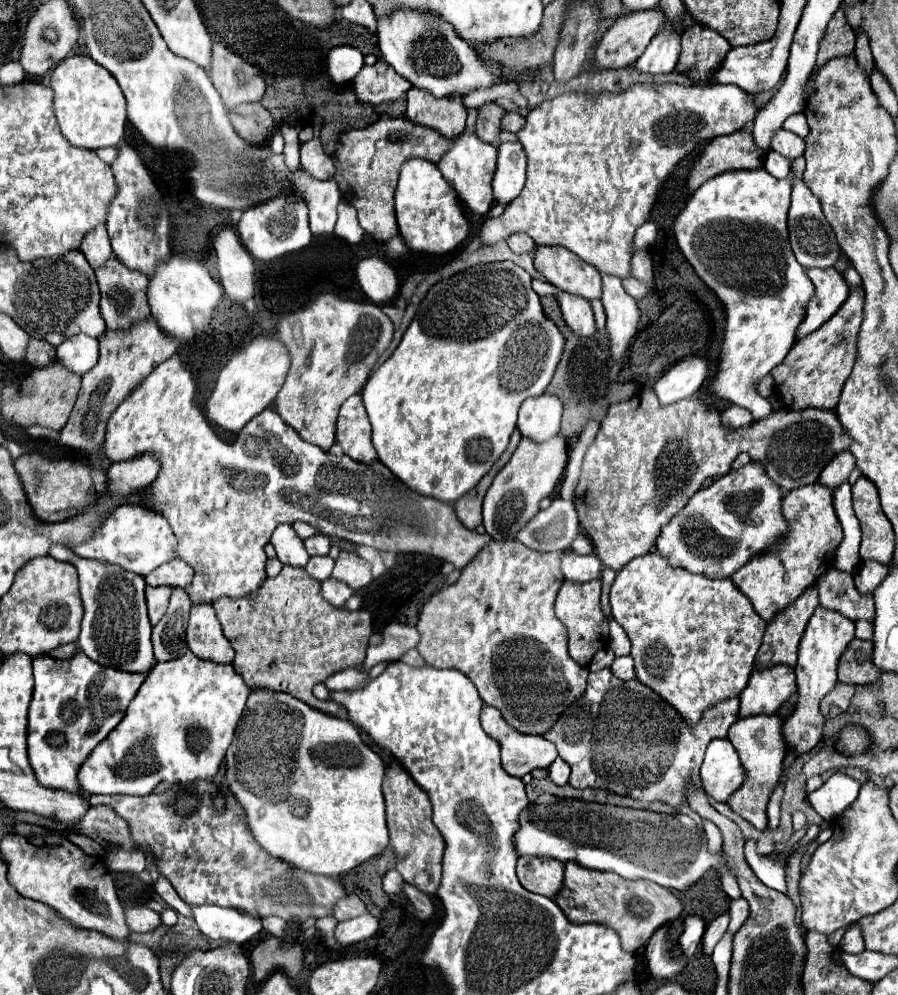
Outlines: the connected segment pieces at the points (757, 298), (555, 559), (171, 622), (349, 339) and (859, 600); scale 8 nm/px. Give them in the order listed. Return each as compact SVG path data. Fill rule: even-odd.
M765 168L725 172L701 184L671 226L683 256L725 308L717 374L711 380L707 394L743 406L753 414L753 420L763 420L773 412L769 400L757 392L757 382L783 362L795 344L795 332L805 316L805 308L815 296L815 286L811 284L807 270L795 260L787 238L791 186L791 178L775 180Z
M507 540L507 542L491 542L487 544L463 570L461 576L457 578L455 584L439 590L435 596L429 598L429 602L425 602L425 606L419 612L419 622L417 622L417 630L421 632L421 642L417 646L417 650L421 652L421 656L425 658L425 662L433 668L455 668L459 672L463 672L479 690L481 700L487 706L495 706L501 716L505 718L505 722L515 728L521 734L545 734L547 730L553 728L553 724L557 722L557 718L565 712L565 708L579 698L585 688L587 688L587 676L589 670L585 666L579 666L567 652L567 628L557 620L555 612L553 612L553 602L555 596L563 584L563 572L561 572L561 552L537 552L533 548L523 546L517 540Z
M175 588L169 600L167 614L153 626L153 650L157 662L167 662L183 656L187 652L185 630L189 620L191 600L181 588Z
M321 294L311 306L287 314L281 318L277 328L279 340L289 348L291 354L291 368L287 374L287 380L281 388L281 392L275 398L275 410L283 418L285 424L289 424L293 430L299 432L299 436L315 446L319 446L323 452L327 452L335 442L335 422L337 412L341 404L361 392L363 384L367 382L373 366L379 360L379 352L387 350L391 338L393 338L393 324L391 320L381 312L377 304L361 304L353 300L343 300L333 294Z
M829 568L819 580L817 580L819 600L823 608L835 610L843 614L845 618L855 620L873 620L875 606L871 596L863 596L855 590L853 576L849 572L841 572L837 568Z

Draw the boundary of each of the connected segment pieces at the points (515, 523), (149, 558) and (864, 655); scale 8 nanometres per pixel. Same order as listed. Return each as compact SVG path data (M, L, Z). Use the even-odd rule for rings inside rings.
M561 436L549 442L535 444L531 440L521 440L511 460L495 476L491 488L483 500L483 526L491 538L507 540L515 538L517 532L539 512L539 502L555 490L561 474L567 466L567 446Z
M119 506L97 530L95 536L75 546L73 552L81 558L95 558L111 564L119 564L121 568L135 572L139 576L149 574L157 566L175 558L175 536L169 528L169 522L159 514L149 514L141 506Z
M851 640L839 660L839 680L845 684L865 684L877 680L879 674L881 670L871 664L871 642Z

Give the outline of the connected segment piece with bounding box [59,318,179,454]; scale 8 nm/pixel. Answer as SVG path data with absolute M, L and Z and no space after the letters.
M151 318L141 324L133 324L127 332L105 332L103 338L99 338L99 362L83 376L69 422L59 432L59 444L87 454L97 454L105 442L107 420L115 408L129 396L129 392L133 392L133 388L137 388L139 382L153 372L155 366L167 360L177 348L179 344L159 332L155 320Z

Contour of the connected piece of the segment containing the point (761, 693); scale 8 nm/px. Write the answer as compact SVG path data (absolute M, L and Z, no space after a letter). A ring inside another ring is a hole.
M775 664L773 668L763 668L751 674L747 688L741 692L741 710L739 716L757 716L757 714L775 714L791 694L797 694L795 670L787 664Z

